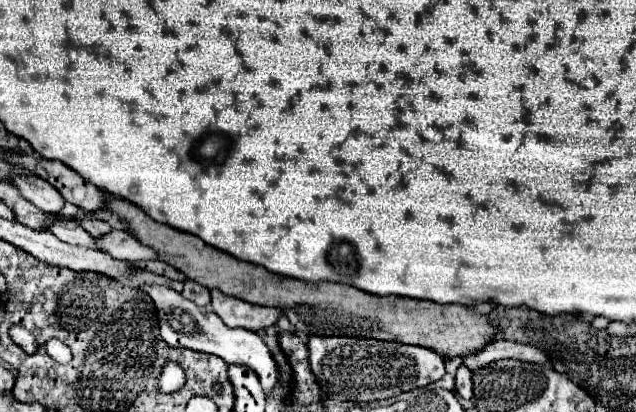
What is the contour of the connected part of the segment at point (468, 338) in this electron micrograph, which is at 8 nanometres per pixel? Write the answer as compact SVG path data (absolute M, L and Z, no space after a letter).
M110 198L108 210L122 216L128 224L132 234L146 246L152 246L160 260L172 264L174 268L182 270L190 280L206 286L206 288L218 288L220 292L240 298L250 304L260 304L260 306L278 306L286 318L292 322L296 330L308 332L308 334L320 334L320 336L356 336L356 338L376 338L376 340L390 340L390 342L400 342L400 344L412 344L412 346L422 346L428 348L436 354L440 354L444 360L456 358L456 356L468 356L478 350L482 350L486 344L496 340L496 328L490 324L488 316L478 314L474 308L462 306L462 304L436 304L428 300L414 300L414 298L400 298L400 296L374 296L364 290L358 290L348 284L338 284L338 282L306 282L306 280L296 280L296 278L284 278L278 274L270 274L266 268L242 262L222 250L216 250L208 244L204 244L198 236L180 232L176 228L170 228L166 224L154 222L150 216L146 216L138 206L132 202L126 202L122 198Z

